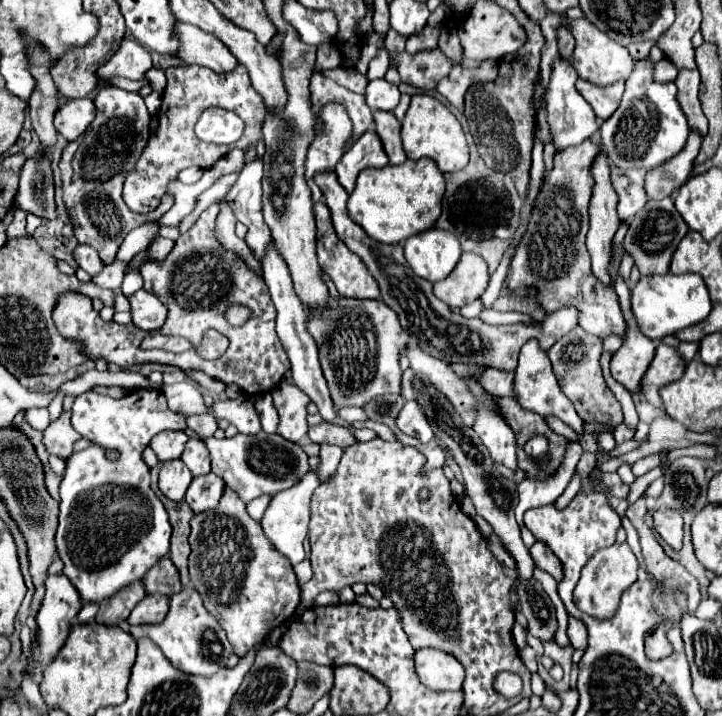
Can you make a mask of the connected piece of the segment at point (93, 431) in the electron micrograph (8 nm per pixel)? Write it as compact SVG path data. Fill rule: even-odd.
M133 389L121 399L85 391L75 397L71 411L71 425L83 439L91 441L83 451L73 453L67 459L65 477L61 481L61 503L59 503L59 527L57 527L57 553L65 563L63 573L69 577L73 587L79 591L85 603L101 603L129 583L143 579L145 571L153 567L163 555L169 553L171 523L163 503L157 499L149 485L149 467L143 461L143 449L151 437L165 429L185 429L185 415L179 415L167 407L167 399L157 389ZM107 451L117 451L117 459L109 459Z

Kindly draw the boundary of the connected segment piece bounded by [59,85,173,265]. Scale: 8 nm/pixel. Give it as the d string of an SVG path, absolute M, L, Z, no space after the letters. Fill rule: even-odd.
M105 85L95 97L95 109L97 115L89 125L89 131L85 131L85 135L75 141L77 149L71 159L71 167L67 167L67 147L63 151L59 167L63 175L67 175L67 169L71 169L71 183L63 183L63 203L73 223L77 241L91 245L99 253L101 261L109 265L113 263L113 259L117 259L117 251L129 229L139 227L145 221L159 219L171 209L173 199L161 199L157 209L141 215L129 211L121 197L125 175L135 167L141 151L145 149L145 143L149 141L151 117L143 103L143 97L139 93L129 93L119 87Z

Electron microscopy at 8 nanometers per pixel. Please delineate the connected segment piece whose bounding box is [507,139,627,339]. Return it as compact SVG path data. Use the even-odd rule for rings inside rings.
M585 139L585 143L567 147L555 155L553 171L541 185L527 231L513 253L507 283L509 289L519 295L523 295L523 291L531 285L537 287L539 301L547 313L553 313L565 305L575 305L581 311L579 325L587 333L605 339L611 333L625 337L627 323L615 291L611 287L603 287L601 283L597 287L597 279L591 275L589 251L585 247L585 235L589 229L589 201L595 183L591 177L591 167L599 151L601 149L597 143Z

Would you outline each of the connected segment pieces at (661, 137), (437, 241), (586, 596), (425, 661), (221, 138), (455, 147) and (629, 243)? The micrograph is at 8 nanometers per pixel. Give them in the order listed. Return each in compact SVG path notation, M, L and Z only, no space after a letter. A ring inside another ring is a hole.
M649 59L635 61L631 77L625 81L625 93L617 111L601 125L603 149L621 169L645 167L653 169L677 155L689 137L687 117L677 101L677 87L673 81L657 83L653 79L653 63Z
M431 227L405 241L405 259L415 275L435 283L445 279L461 257L461 245L453 233Z
M615 543L607 549L597 551L589 563L583 567L581 571L581 579L573 591L573 601L577 603L577 609L581 609L583 613L587 613L593 619L605 621L611 619L617 611L617 605L621 601L621 595L625 589L631 587L631 583L637 579L637 557L633 555L633 551L629 549L627 543Z
M419 649L415 653L415 671L419 681L433 691L461 691L463 665L439 649Z
M205 109L195 125L195 135L205 143L229 145L243 133L243 121L223 109Z
M429 95L411 97L411 105L403 119L401 137L403 137L403 147L405 147L405 153L409 159L417 161L421 157L429 157L437 163L437 167L443 173L459 171L469 161L469 147L467 147L461 123L445 105L441 105L437 99L433 99Z
M665 197L661 201L647 201L645 207L631 219L629 231L625 235L625 249L631 253L641 275L653 275L653 273L663 275L663 273L669 273L671 257L687 231L689 227L681 219L671 197Z

